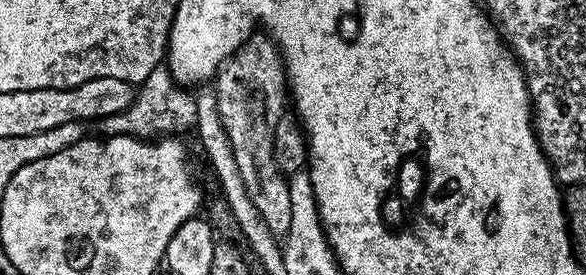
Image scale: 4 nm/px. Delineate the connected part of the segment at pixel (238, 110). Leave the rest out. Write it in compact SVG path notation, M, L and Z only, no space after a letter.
M255 34L232 53L219 68L212 91L220 122L228 134L228 142L232 142L232 158L236 158L244 190L270 232L277 238L284 238L292 224L292 202L287 177L276 166L272 142L276 126L288 108L288 85L281 51L269 35Z

